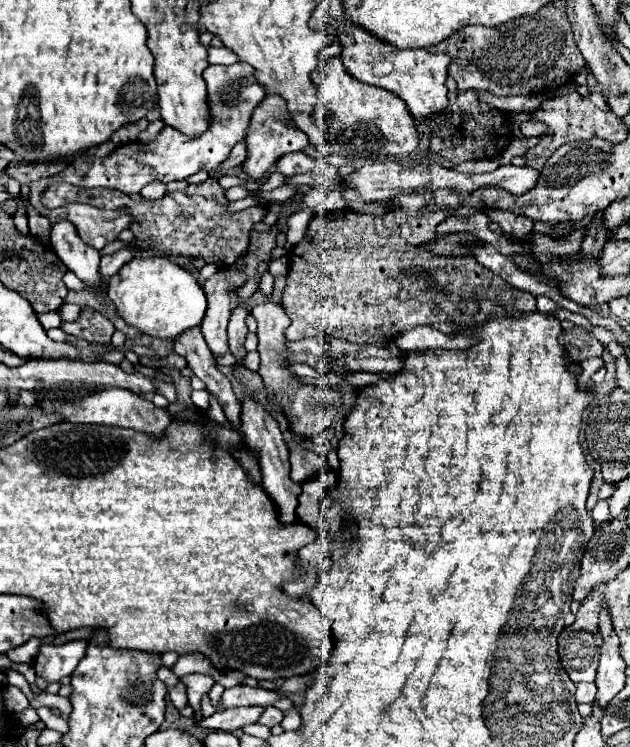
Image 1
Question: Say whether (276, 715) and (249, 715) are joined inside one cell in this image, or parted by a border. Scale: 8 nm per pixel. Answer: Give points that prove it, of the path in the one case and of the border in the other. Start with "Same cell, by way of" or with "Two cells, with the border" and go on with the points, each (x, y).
Two cells, with the border (258, 722), (260, 716), (264, 713), (265, 709)

